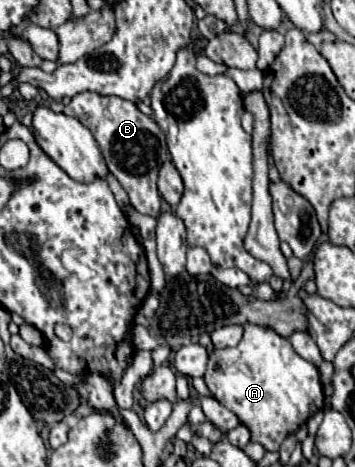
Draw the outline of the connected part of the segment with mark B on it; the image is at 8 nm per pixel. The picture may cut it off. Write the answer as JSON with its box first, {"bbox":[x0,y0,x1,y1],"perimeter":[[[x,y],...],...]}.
{"bbox":[63,93,169,217],"perimeter":[[[97,93],[75,95],[63,113],[79,119],[93,133],[109,171],[127,191],[131,205],[139,213],[159,217],[161,195],[157,191],[157,173],[163,161],[169,159],[165,137],[159,125],[153,119],[145,117],[135,103],[119,97],[103,97]]]}

